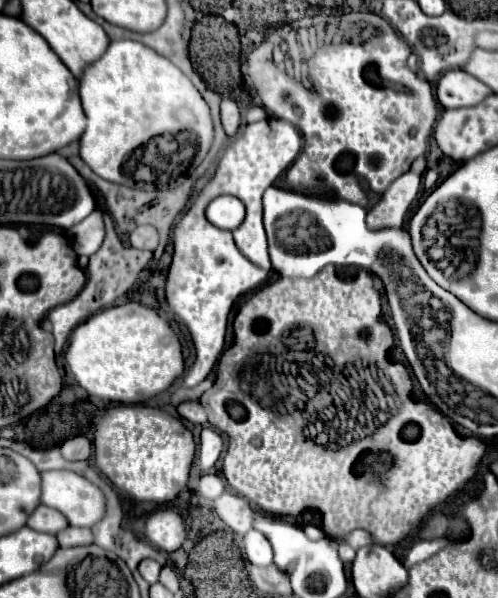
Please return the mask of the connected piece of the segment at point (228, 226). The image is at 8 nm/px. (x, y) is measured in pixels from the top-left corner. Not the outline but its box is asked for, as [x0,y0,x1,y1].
[205,196,245,230]

